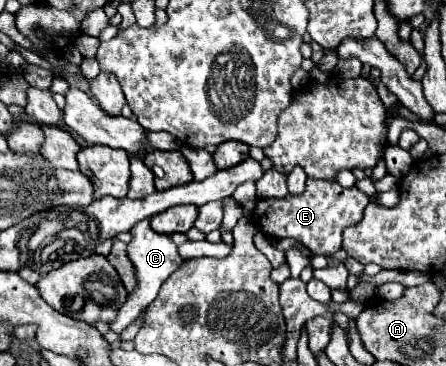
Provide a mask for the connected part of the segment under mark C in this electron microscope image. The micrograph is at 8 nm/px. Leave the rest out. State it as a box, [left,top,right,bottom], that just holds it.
[111,220,183,334]

